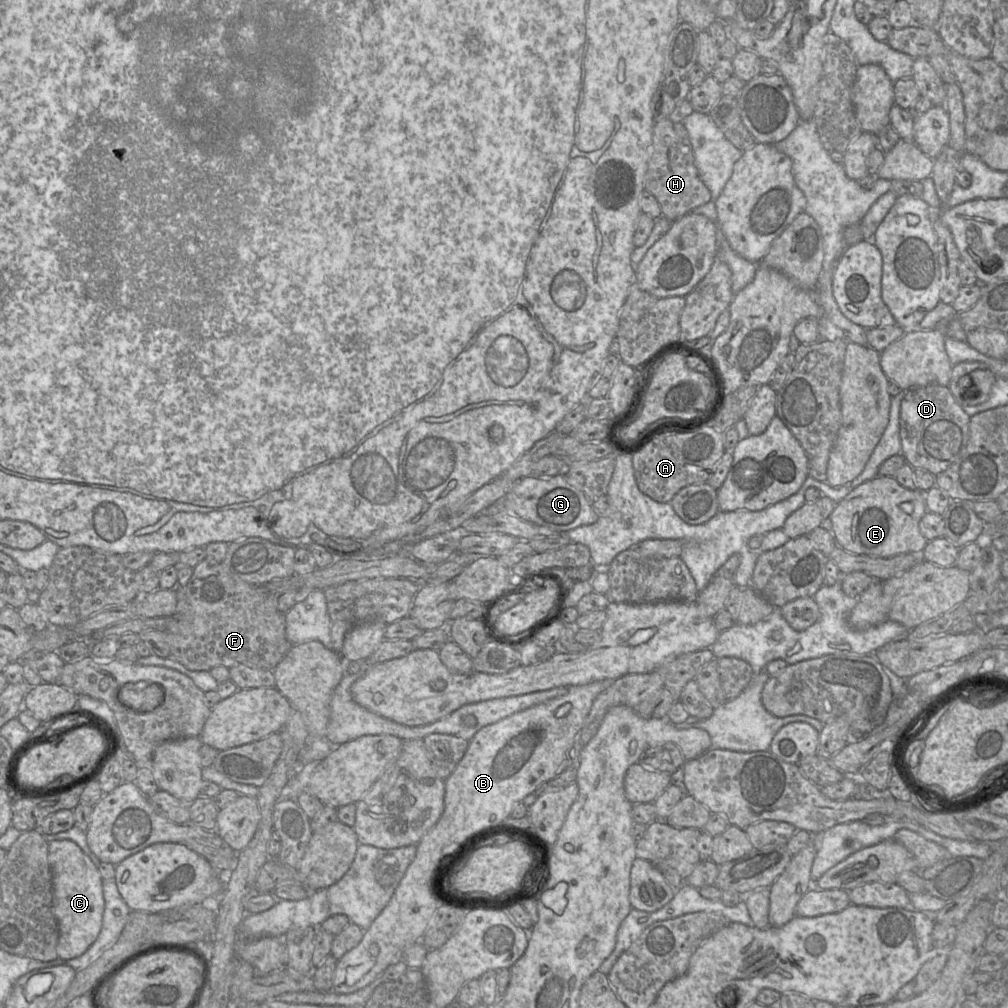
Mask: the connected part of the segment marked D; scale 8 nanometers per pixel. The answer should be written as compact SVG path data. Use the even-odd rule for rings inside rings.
M933 384L907 391L900 411L901 454L906 463L914 469L926 469L936 476L947 470L966 451L970 419L947 386Z

